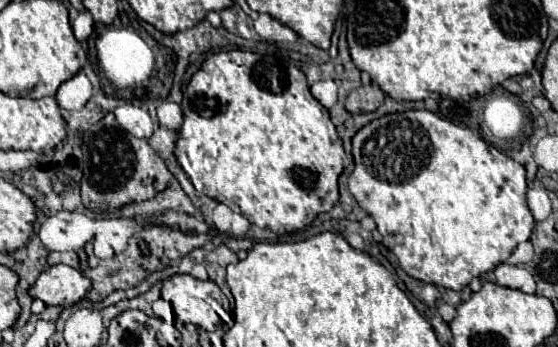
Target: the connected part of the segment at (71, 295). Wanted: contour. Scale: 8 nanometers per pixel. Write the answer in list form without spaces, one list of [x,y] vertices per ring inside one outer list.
[[[55,264],[35,280],[35,286],[31,286],[29,294],[33,298],[43,300],[47,306],[73,306],[75,302],[83,300],[85,294],[91,290],[91,280],[83,276],[79,270]]]

